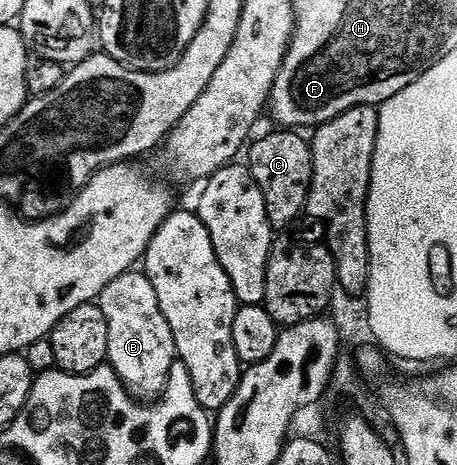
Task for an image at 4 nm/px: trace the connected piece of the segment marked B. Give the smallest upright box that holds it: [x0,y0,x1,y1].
[98,271,177,403]

